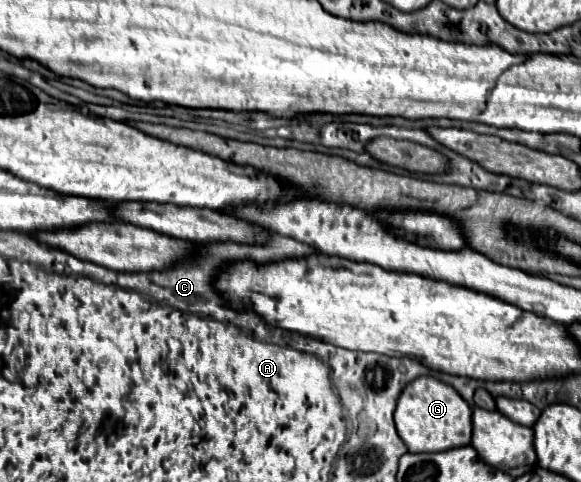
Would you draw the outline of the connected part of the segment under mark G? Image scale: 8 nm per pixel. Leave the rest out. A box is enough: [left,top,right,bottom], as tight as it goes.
[394,377,472,453]

